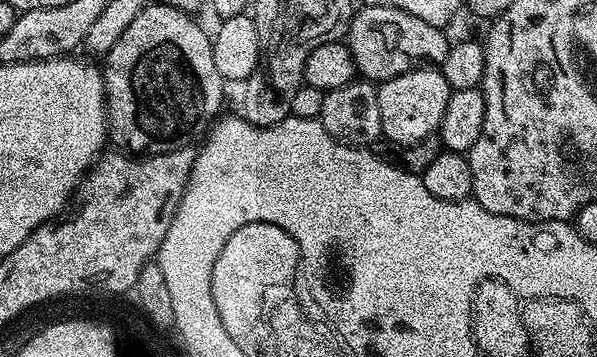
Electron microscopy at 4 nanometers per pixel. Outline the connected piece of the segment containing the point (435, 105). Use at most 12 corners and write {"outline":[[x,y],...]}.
{"outline":[[441,68],[377,86],[382,137],[437,134],[452,92]]}

